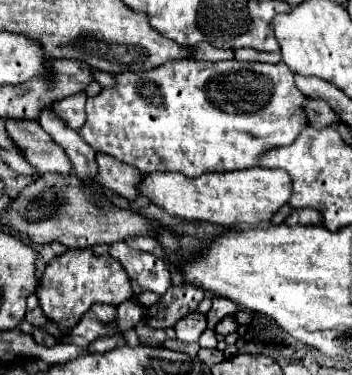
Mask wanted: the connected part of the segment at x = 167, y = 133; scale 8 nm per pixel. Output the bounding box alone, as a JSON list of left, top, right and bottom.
[79,60,307,178]

